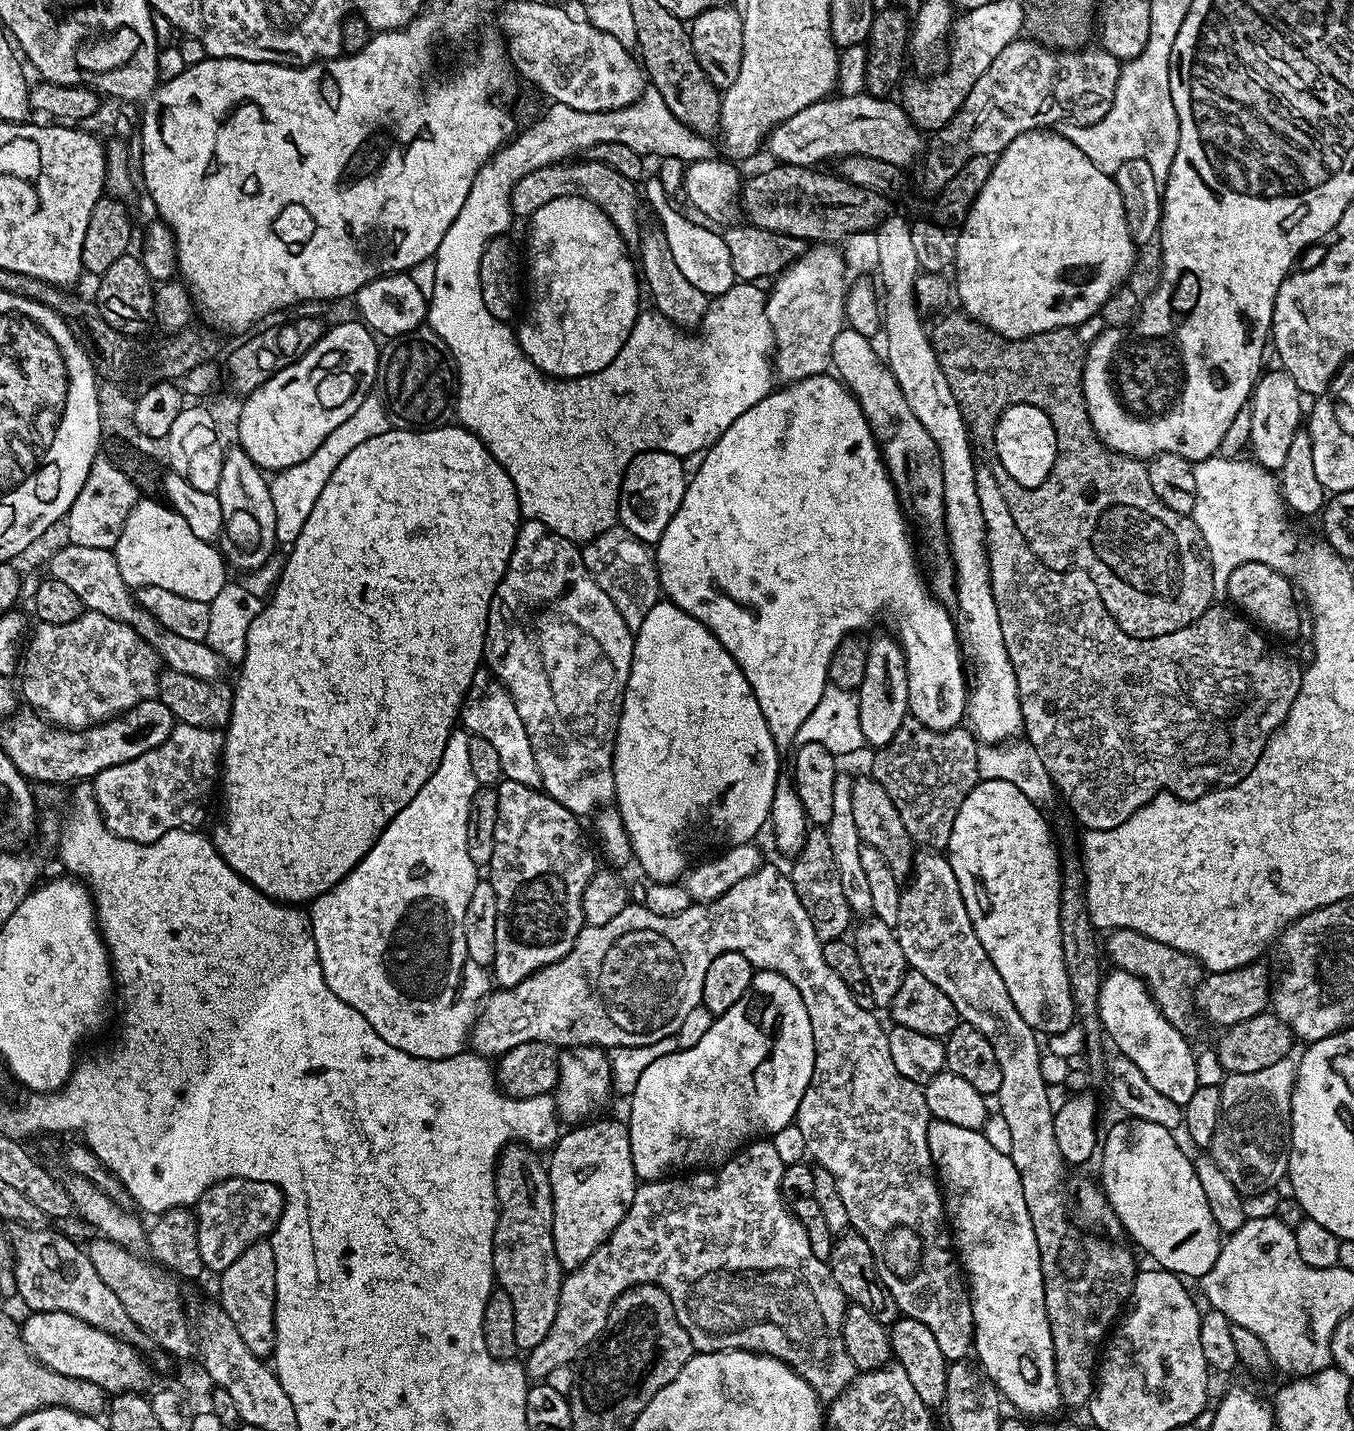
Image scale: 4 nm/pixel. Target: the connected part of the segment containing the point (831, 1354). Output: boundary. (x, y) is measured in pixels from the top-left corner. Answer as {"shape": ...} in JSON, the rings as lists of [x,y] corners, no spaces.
{"shape":[[[760,1138],[741,1148],[731,1160],[727,1160],[715,1170],[692,1170],[687,1174],[677,1174],[671,1178],[641,1183],[637,1187],[622,1222],[618,1222],[616,1229],[608,1235],[606,1243],[598,1246],[598,1250],[594,1250],[594,1254],[590,1254],[590,1258],[582,1262],[582,1266],[571,1269],[565,1275],[560,1287],[558,1314],[554,1318],[554,1326],[550,1326],[550,1334],[546,1334],[546,1338],[542,1338],[542,1342],[538,1342],[538,1346],[534,1346],[527,1353],[527,1375],[533,1381],[540,1382],[548,1377],[550,1370],[558,1370],[558,1366],[563,1364],[571,1365],[604,1331],[608,1321],[608,1312],[614,1301],[624,1291],[634,1284],[656,1284],[662,1290],[666,1290],[666,1294],[670,1294],[670,1302],[674,1302],[674,1314],[678,1314],[678,1322],[682,1322],[686,1334],[690,1334],[690,1342],[696,1352],[729,1352],[731,1348],[744,1348],[748,1352],[765,1352],[766,1355],[778,1358],[791,1366],[816,1391],[821,1401],[837,1400],[858,1375],[858,1370],[852,1364],[844,1345],[846,1301],[838,1282],[834,1282],[831,1268],[825,1261],[816,1257],[814,1250],[810,1250],[810,1238],[806,1238],[806,1230],[802,1222],[798,1222],[798,1218],[794,1218],[792,1212],[784,1204],[780,1187],[785,1167],[782,1158],[778,1158],[778,1150],[774,1150],[771,1139]]]}

